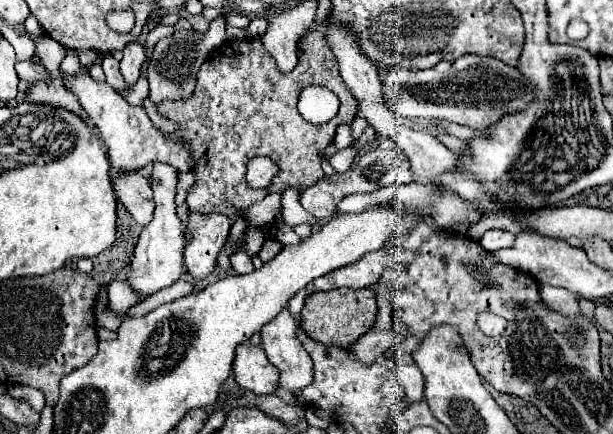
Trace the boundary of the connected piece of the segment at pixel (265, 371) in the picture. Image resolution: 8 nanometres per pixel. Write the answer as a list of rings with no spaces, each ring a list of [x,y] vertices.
[[[239,344],[233,360],[235,382],[255,394],[273,394],[277,390],[277,368],[273,368],[259,346]]]

